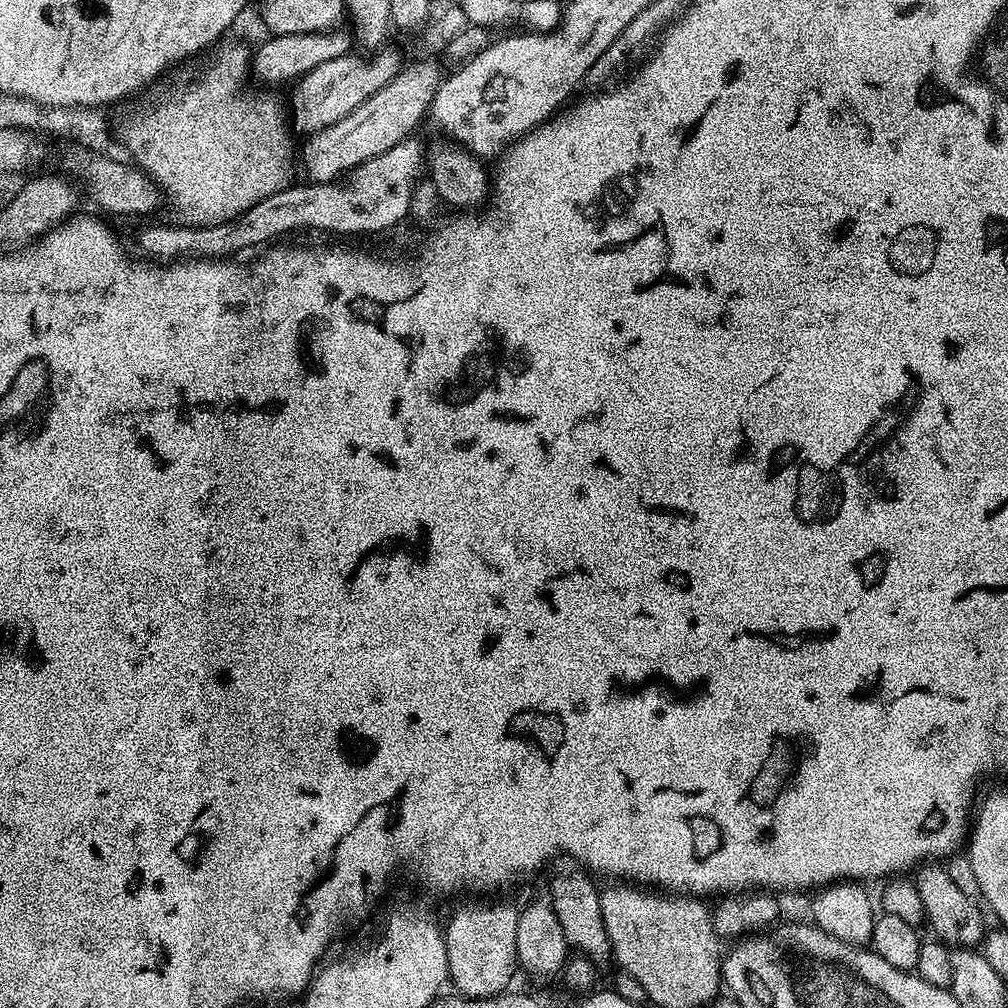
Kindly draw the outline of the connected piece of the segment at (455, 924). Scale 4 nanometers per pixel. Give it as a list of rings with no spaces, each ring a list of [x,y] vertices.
[[[464,904],[444,928],[450,984],[459,995],[469,1000],[489,1000],[509,991],[508,983],[518,972],[516,935],[518,934],[517,905]]]

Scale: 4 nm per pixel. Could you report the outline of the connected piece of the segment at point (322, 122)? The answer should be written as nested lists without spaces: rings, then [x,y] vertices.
[[[392,46],[379,49],[371,56],[373,57],[369,62],[355,52],[349,52],[333,61],[322,62],[322,65],[302,76],[293,87],[292,108],[290,104],[290,122],[293,129],[308,136],[340,121],[372,94],[376,94],[382,86],[386,86],[404,65],[404,58]]]

